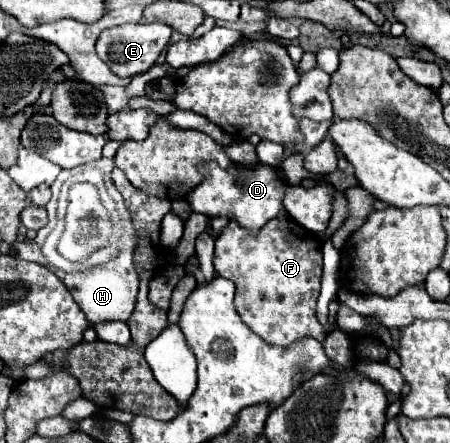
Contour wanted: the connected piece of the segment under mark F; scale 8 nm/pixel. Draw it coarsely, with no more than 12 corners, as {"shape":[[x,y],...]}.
{"shape":[[288,214],[228,224],[214,268],[268,344],[326,338],[322,242]]}

